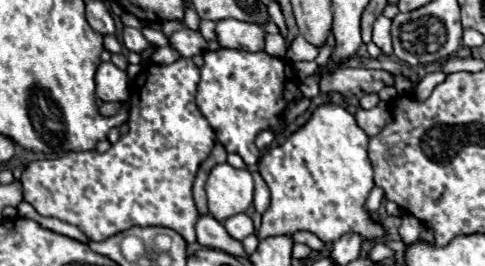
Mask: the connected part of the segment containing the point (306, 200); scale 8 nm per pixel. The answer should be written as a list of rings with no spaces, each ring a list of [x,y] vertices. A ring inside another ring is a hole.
[[[328,103],[320,105],[312,119],[298,129],[294,135],[286,139],[284,145],[264,153],[258,163],[258,173],[266,181],[270,189],[270,209],[262,215],[262,225],[258,229],[258,239],[266,239],[270,235],[280,233],[296,233],[300,229],[312,231],[320,241],[332,243],[338,241],[344,233],[358,233],[364,241],[376,241],[384,237],[386,229],[382,223],[374,223],[370,211],[364,207],[370,189],[374,187],[372,181],[372,165],[368,159],[368,135],[358,127],[354,115],[350,115],[340,105]]]

